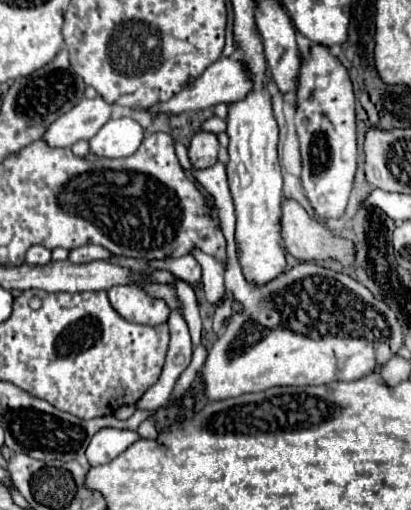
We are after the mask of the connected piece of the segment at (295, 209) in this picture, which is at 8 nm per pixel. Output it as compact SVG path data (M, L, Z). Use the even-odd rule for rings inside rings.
M293 199L283 203L281 215L281 233L287 245L287 251L299 261L337 261L343 267L351 267L355 263L355 247L349 239L333 235L321 221L315 221L307 215L307 211Z

